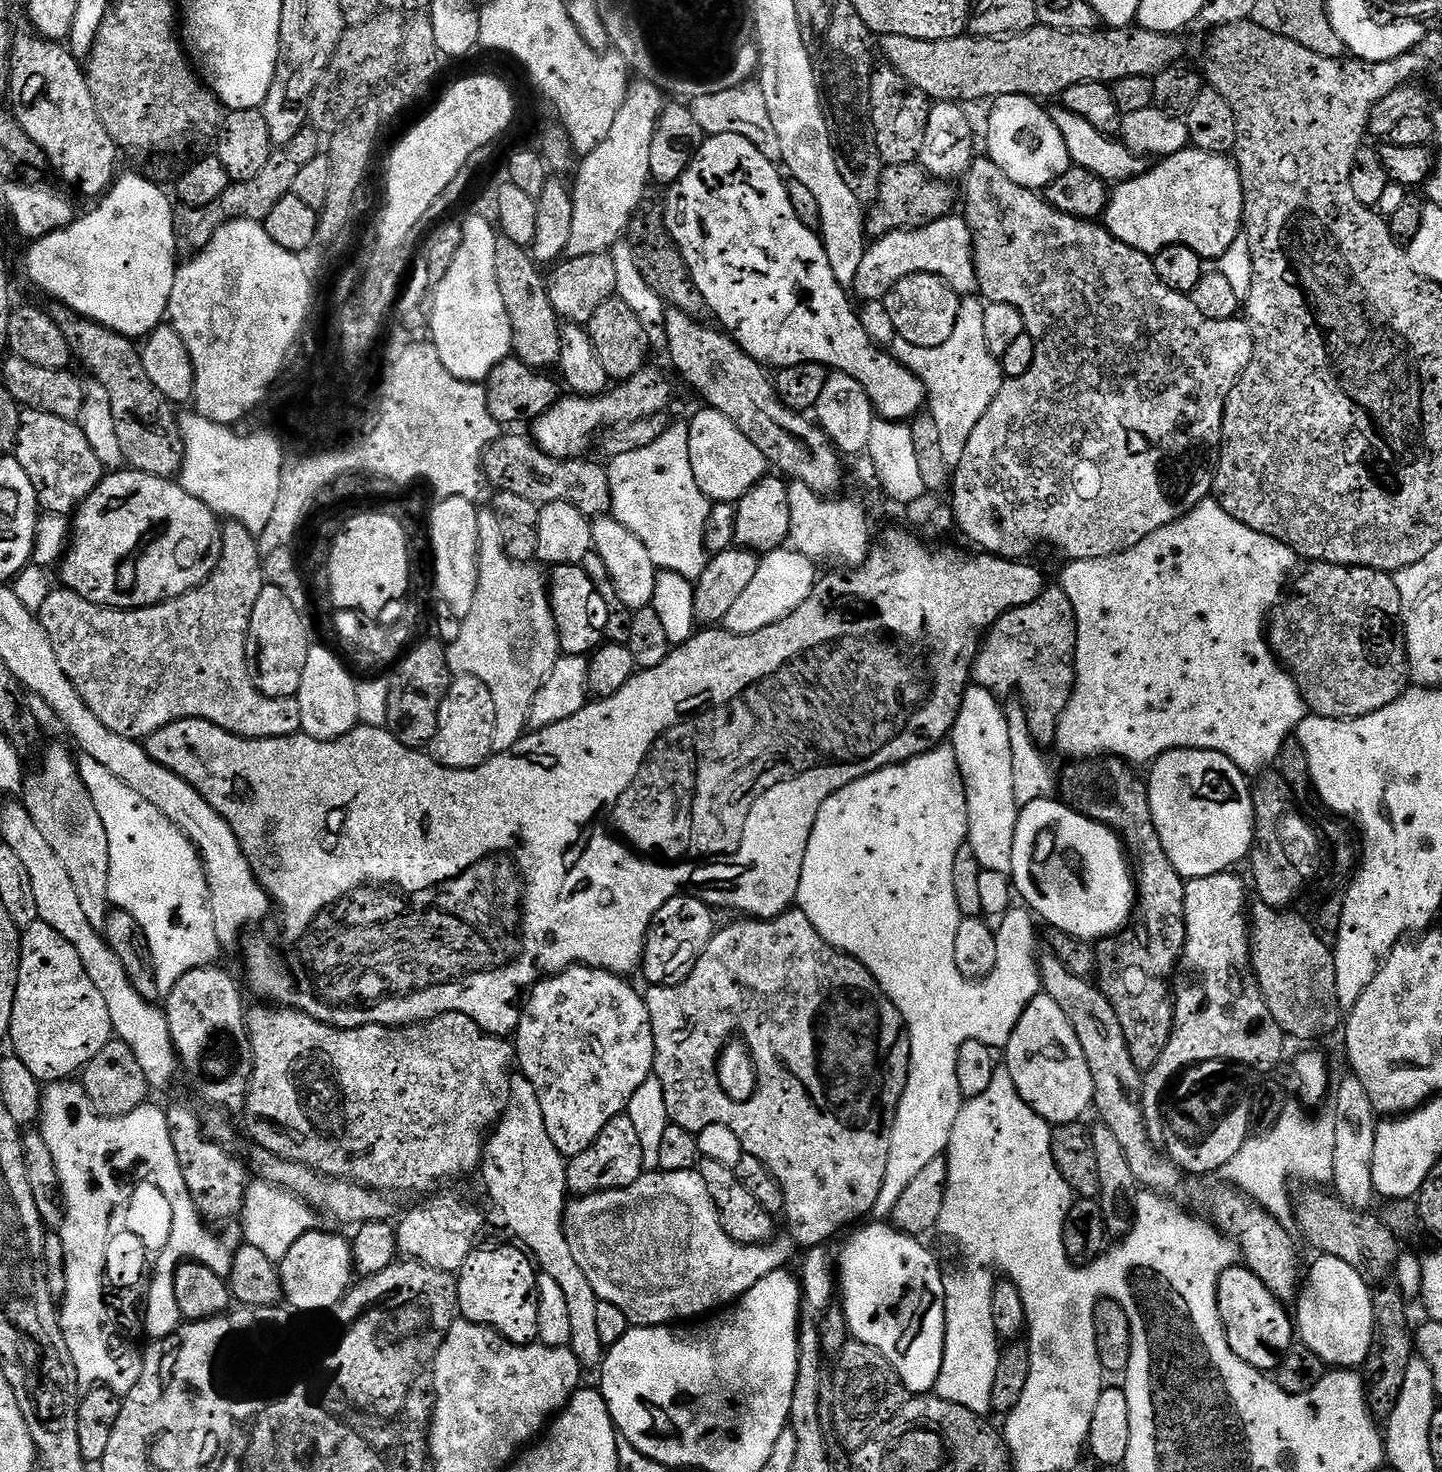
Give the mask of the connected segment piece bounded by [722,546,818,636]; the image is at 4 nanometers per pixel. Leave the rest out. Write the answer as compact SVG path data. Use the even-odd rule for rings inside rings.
M791 547L775 548L761 559L758 574L746 586L746 590L737 600L730 614L722 622L727 631L741 636L742 634L754 634L774 622L789 616L806 598L810 598L812 587L818 579L817 565L810 558L806 558L801 552Z

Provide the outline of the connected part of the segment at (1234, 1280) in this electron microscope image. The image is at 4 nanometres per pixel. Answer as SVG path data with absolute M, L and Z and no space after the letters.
M1246 1266L1227 1268L1218 1282L1218 1310L1230 1342L1230 1350L1265 1374L1275 1373L1280 1359L1294 1346L1294 1320L1285 1301L1272 1293Z

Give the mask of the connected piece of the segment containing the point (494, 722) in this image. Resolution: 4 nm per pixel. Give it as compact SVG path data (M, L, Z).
M456 676L452 689L440 704L438 730L426 745L426 751L434 762L454 770L474 770L482 766L494 754L498 744L498 705L496 695L473 676Z

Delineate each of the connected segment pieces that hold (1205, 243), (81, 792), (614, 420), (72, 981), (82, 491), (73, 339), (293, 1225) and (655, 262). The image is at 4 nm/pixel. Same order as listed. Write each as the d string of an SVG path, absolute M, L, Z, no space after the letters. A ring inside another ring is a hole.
M1191 146L1178 154L1165 156L1133 180L1117 183L1111 189L1108 204L1102 217L1103 227L1110 235L1126 242L1139 252L1155 254L1166 246L1184 244L1194 250L1205 261L1213 261L1226 254L1242 234L1244 223L1244 191L1240 181L1240 169L1227 155L1219 152L1203 152Z
M60 744L46 748L43 749L45 752L40 760L40 769L27 773L22 803L30 818L34 818L34 826L38 826L39 832L46 837L46 842L54 850L54 854L58 854L62 866L66 866L74 891L78 893L82 910L86 913L86 922L90 922L90 926L97 930L102 930L106 926L106 918L110 911L110 842L106 842L106 826L102 826L102 814L98 814L94 798L90 798L90 790L86 790L82 782L77 757L72 757L73 749L63 748Z
M646 366L629 380L619 381L609 387L603 395L579 396L565 395L546 414L531 421L531 439L536 441L543 452L559 460L575 460L583 457L596 435L599 437L605 430L619 428L630 422L638 422L647 416L665 411L672 400L672 384L653 366Z
M34 923L23 929L20 937L20 969L18 986L14 994L14 1014L10 1022L7 1039L12 1040L11 1051L18 1057L41 1082L59 1082L75 1077L86 1065L113 1039L110 1010L106 1010L106 998L98 991L98 986L90 982L78 950L50 926Z
M21 411L14 458L19 462L20 468L26 470L34 486L37 505L44 512L57 512L63 516L75 513L80 503L100 485L106 475L104 464L98 462L98 454L94 454L90 442L86 442L86 434L80 429L79 423L45 412Z
M56 302L51 306L53 308L50 308L50 314L58 330L66 334L66 342L70 342L73 357L77 361L81 360L88 367L91 379L102 385L106 394L110 394L110 414L114 414L114 434L118 434L118 446L122 446L124 464L129 469L154 474L158 478L175 477L184 461L184 439L180 433L178 412L172 401L164 397L162 390L158 390L158 386L150 382L150 377L146 375L146 366L142 366L141 349L137 345L135 348L132 345L135 343L129 337L118 334L98 322L88 320L85 316L79 316L65 304Z
M256 1178L248 1185L238 1223L244 1227L243 1239L247 1243L258 1246L266 1258L279 1262L286 1258L286 1254L290 1254L290 1246L294 1246L298 1238L321 1227L319 1218L317 1209L308 1201L292 1195L285 1188Z
M641 210L632 217L626 233L626 244L632 247L632 260L640 271L642 279L648 283L652 292L657 292L668 308L676 308L682 314L690 314L690 318L701 322L709 319L708 303L702 298L702 290L694 286L690 270L686 266L686 258L680 253L681 248L676 245L674 238L668 233L664 224L664 217L659 211L647 212Z

